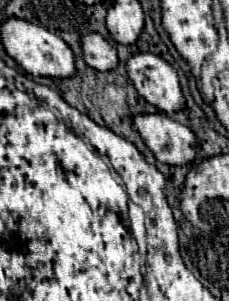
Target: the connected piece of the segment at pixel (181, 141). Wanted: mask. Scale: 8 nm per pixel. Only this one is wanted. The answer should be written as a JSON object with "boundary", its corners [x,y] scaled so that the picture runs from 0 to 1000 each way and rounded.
{"boundary":[[[607,379],[598,392],[581,392],[581,419],[624,458],[633,485],[686,525],[686,538],[799,551],[852,525],[852,445],[817,419],[729,392],[721,379]]]}

